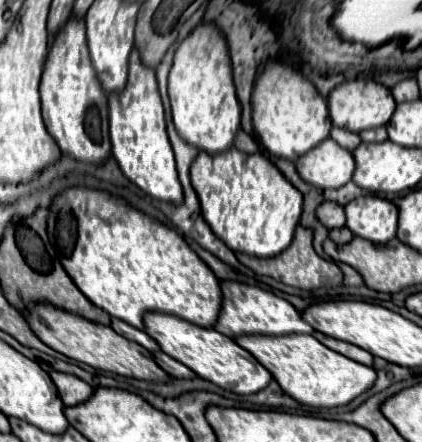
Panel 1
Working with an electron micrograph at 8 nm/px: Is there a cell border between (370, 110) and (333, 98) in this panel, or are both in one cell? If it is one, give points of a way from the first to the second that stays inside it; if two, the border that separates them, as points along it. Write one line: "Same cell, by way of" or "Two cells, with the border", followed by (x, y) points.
Same cell, by way of (353, 101)

